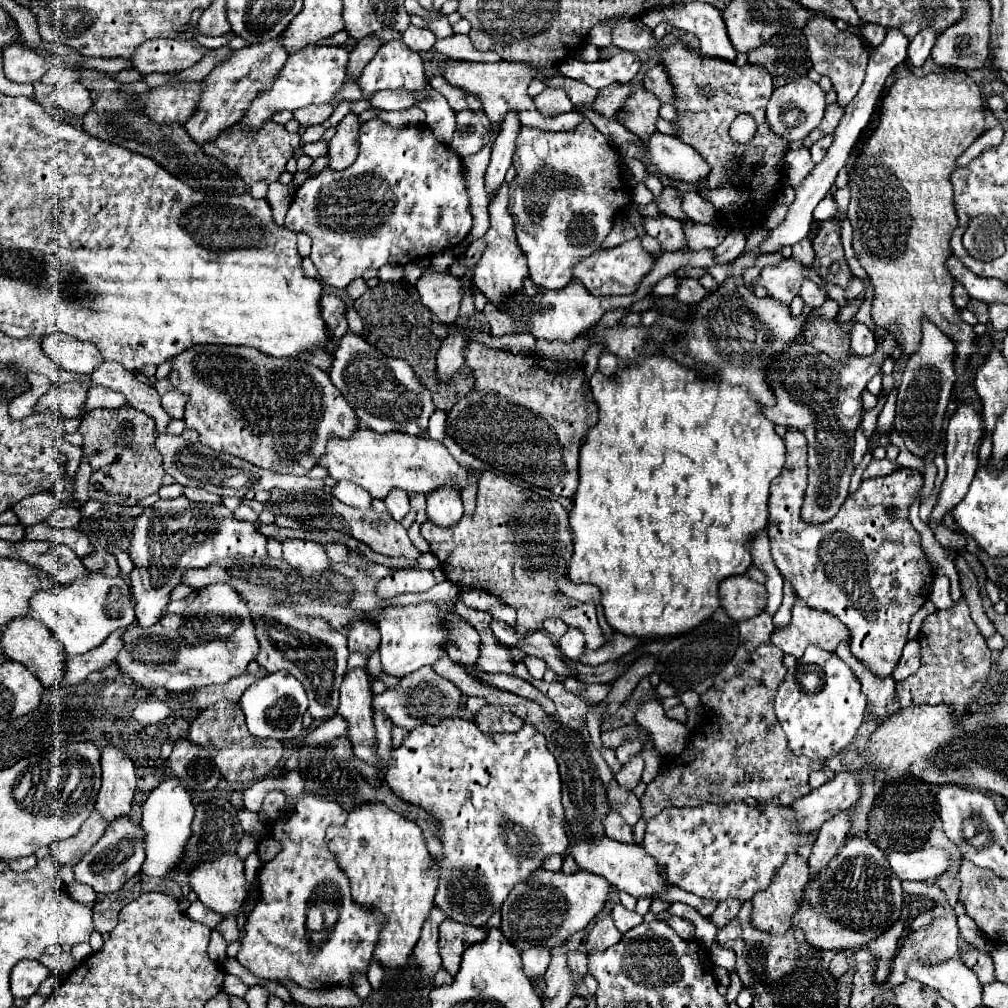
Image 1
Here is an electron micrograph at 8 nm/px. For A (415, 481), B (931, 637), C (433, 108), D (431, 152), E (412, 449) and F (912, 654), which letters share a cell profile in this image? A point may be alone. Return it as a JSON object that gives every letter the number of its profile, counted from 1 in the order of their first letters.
{"A":1,"B":2,"C":3,"D":4,"E":1,"F":5}

